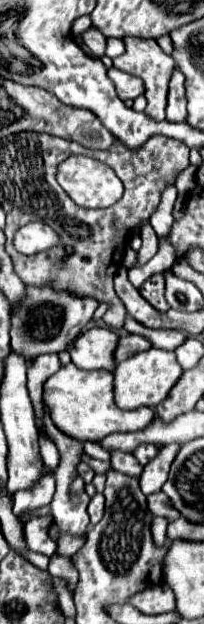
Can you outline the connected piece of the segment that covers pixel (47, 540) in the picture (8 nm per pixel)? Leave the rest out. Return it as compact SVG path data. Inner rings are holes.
M52 515L32 517L28 523L24 523L24 537L30 551L42 553L46 557L52 557L56 553L56 541L52 541L52 537L48 535L48 527L52 523Z

